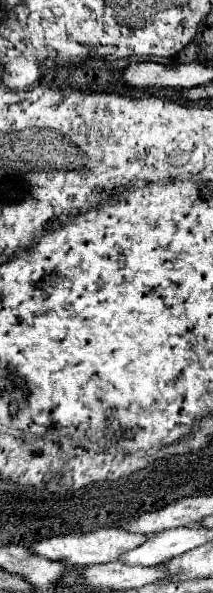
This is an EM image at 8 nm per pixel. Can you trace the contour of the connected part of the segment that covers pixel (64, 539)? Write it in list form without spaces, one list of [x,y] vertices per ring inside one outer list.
[[[96,529],[92,533],[70,533],[70,535],[58,535],[58,537],[36,541],[32,545],[32,551],[50,561],[62,561],[68,565],[98,565],[98,563],[118,561],[122,553],[130,551],[136,545],[140,547],[146,539],[148,539],[146,535],[134,535],[124,529]]]

